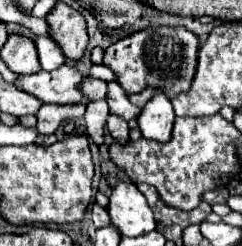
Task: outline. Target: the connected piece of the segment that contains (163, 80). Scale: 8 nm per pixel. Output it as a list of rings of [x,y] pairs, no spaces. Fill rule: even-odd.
[[[150,26],[106,48],[104,66],[116,74],[118,84],[128,94],[138,94],[146,86],[154,86],[160,88],[168,98],[174,98],[174,94],[184,94],[190,90],[190,82],[194,80],[194,70],[198,64],[198,48],[198,36],[182,26]]]

